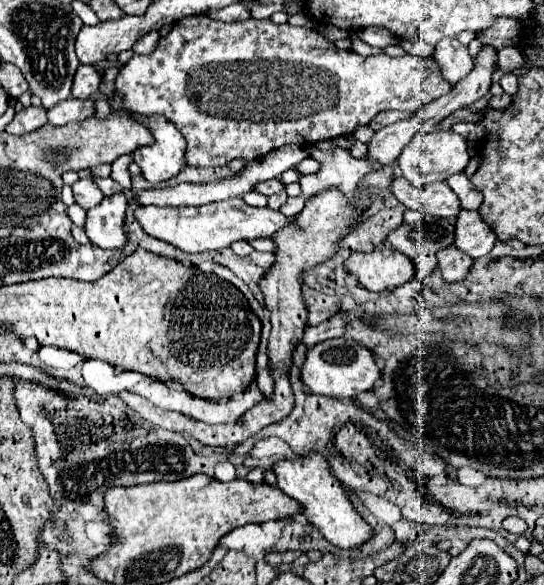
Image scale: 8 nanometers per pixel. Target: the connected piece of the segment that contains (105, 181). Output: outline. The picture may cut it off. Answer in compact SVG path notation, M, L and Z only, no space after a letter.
M89 170L85 172L85 176L89 176L89 178L93 178L95 180L95 184L99 186L99 190L105 194L105 196L113 196L113 194L117 194L119 190L121 190L121 186L117 184L117 182L113 182L111 178L99 178L99 176L95 176L95 174L91 174Z

